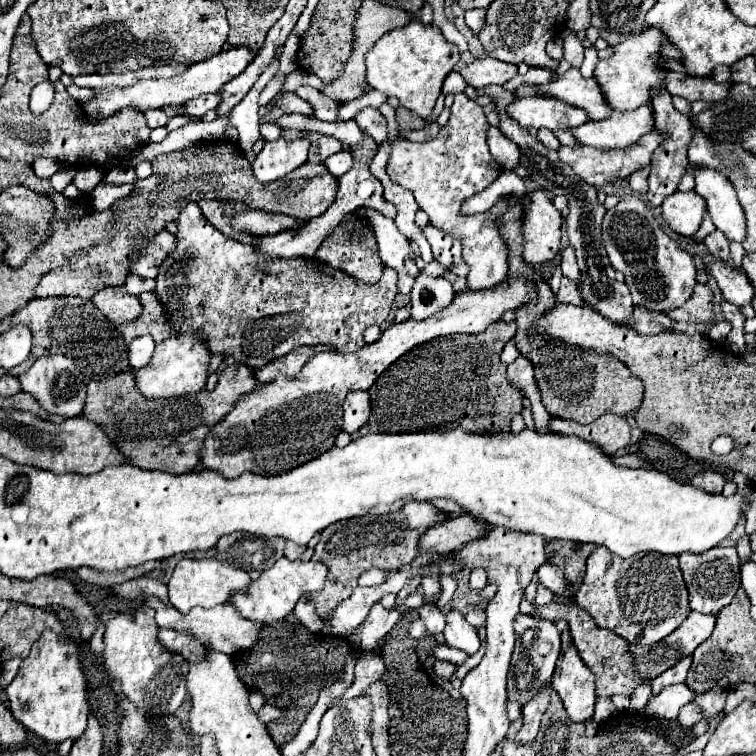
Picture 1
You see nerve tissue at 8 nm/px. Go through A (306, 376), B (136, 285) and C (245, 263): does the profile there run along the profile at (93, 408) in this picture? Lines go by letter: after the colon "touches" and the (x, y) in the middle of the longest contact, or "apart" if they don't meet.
A: touches (220, 420)
B: apart
C: touches (245, 364)

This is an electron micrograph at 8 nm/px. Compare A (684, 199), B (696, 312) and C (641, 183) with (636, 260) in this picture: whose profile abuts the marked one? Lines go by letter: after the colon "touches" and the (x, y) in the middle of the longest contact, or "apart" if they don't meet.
A: touches (663, 224)
B: touches (684, 302)
C: touches (636, 193)

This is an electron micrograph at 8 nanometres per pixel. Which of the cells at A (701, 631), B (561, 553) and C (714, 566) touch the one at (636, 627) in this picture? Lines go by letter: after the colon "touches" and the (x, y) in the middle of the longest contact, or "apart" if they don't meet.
A: touches (664, 636)
B: touches (585, 571)
C: touches (684, 582)

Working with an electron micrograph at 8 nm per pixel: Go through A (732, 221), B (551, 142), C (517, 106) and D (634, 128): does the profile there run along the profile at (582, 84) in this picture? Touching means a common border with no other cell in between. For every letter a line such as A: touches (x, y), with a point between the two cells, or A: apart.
A: apart
B: apart
C: touches (565, 103)
D: touches (602, 118)

